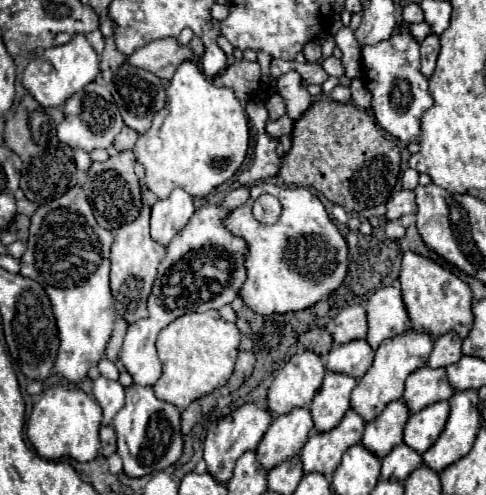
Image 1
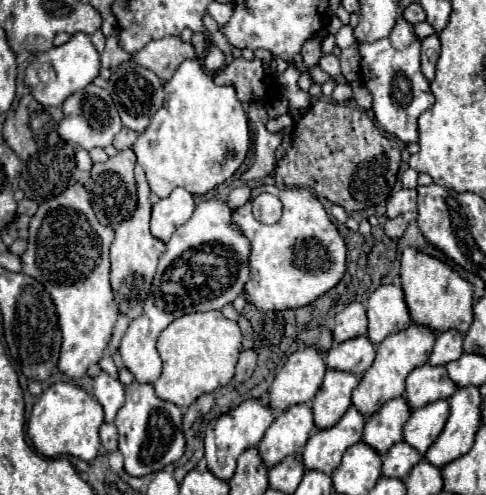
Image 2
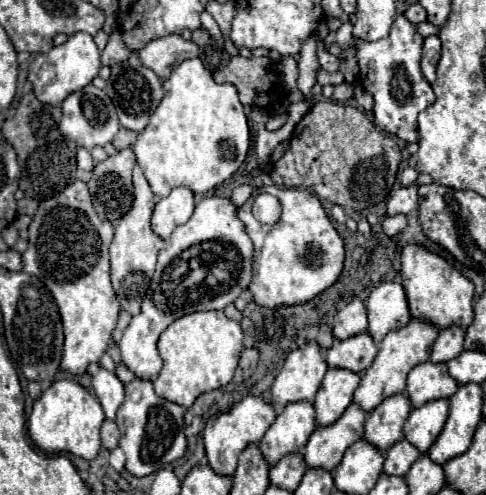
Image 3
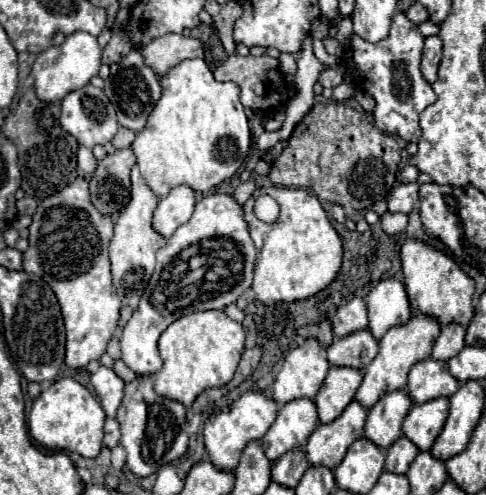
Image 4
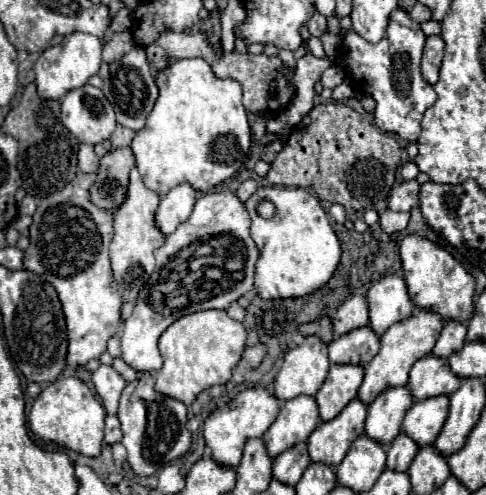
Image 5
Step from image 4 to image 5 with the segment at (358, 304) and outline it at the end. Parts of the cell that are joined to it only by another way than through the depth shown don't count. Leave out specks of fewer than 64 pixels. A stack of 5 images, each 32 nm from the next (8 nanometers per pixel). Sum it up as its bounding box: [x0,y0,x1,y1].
[334,296,368,336]

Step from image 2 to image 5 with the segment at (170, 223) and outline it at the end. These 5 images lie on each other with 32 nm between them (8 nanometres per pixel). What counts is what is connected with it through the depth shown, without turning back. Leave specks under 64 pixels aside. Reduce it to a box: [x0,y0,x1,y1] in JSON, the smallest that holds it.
[156,182,196,234]

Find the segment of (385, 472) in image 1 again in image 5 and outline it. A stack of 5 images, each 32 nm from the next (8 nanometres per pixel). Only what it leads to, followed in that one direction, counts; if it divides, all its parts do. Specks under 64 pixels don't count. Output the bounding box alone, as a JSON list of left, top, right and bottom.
[386,432,418,472]

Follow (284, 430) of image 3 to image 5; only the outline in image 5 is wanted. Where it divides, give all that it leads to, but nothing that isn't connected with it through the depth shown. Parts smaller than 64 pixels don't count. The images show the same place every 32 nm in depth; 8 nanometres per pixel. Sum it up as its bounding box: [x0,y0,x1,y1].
[262,396,320,458]

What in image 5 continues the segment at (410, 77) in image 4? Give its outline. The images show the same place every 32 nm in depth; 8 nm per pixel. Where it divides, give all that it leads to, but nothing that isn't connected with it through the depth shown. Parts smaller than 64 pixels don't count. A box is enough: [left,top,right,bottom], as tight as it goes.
[336,8,436,142]

